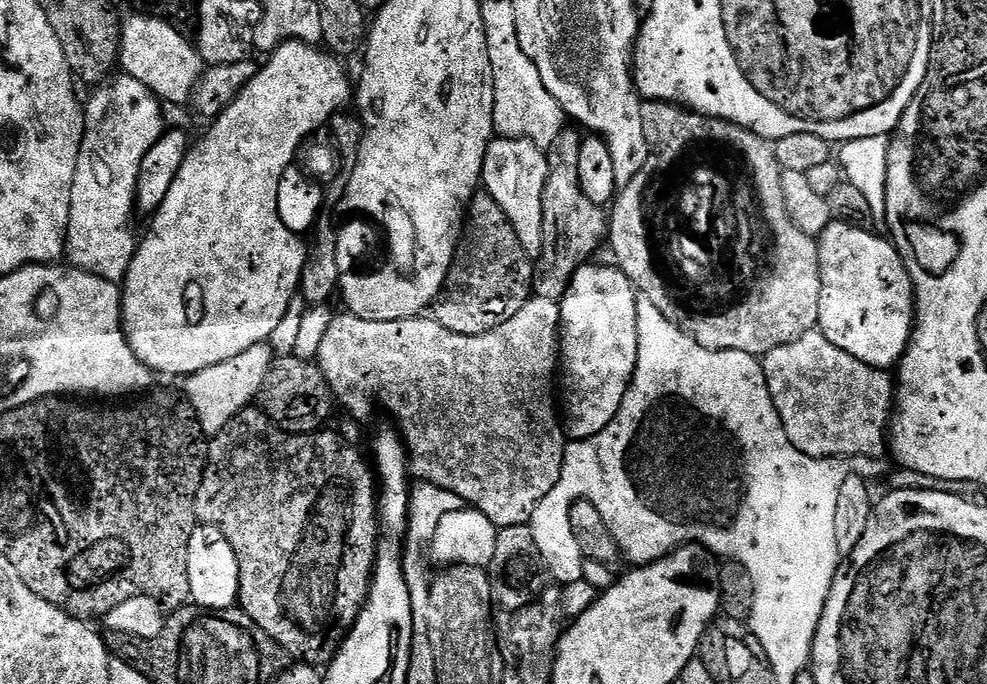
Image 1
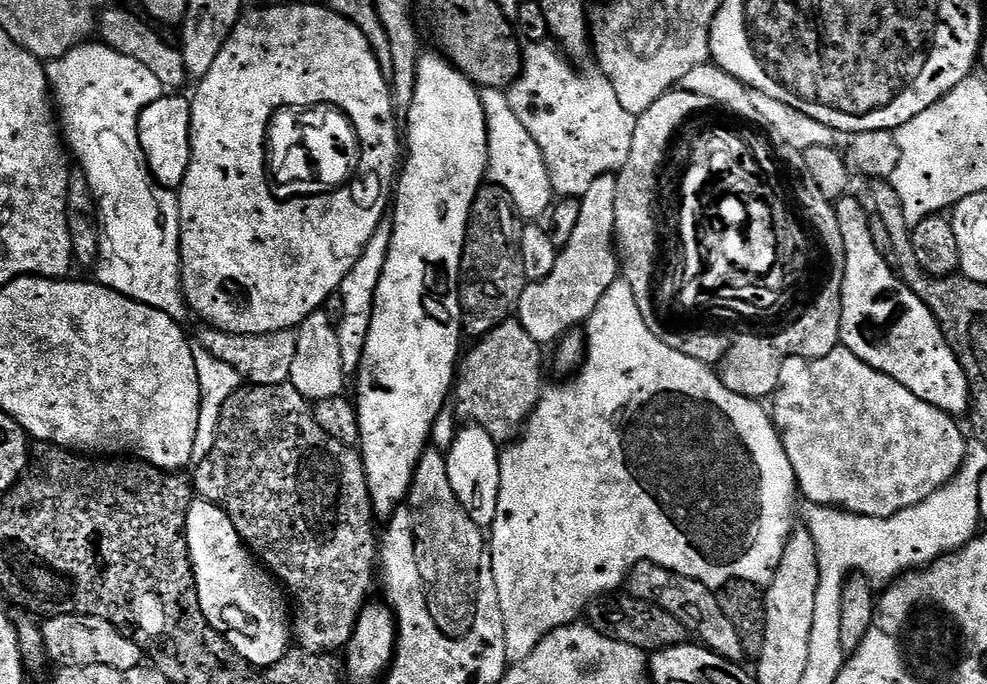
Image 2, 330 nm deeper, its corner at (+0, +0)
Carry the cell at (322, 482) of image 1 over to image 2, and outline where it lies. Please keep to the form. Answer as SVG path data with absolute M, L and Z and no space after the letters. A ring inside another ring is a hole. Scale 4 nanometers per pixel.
M291 382L278 386L258 386L254 384L241 386L226 402L226 406L220 415L220 430L210 462L199 465L195 471L195 491L203 499L210 500L213 504L219 504L224 509L224 512L230 518L230 522L234 522L238 534L248 545L252 555L286 589L287 595L294 605L295 643L306 652L336 654L347 649L356 629L358 618L363 614L366 605L369 603L370 597L368 595L372 592L372 583L375 580L377 583L378 580L378 532L376 536L376 528L372 525L372 520L374 521L372 495L368 489L364 457L360 455L359 451L355 447L330 438L330 434L326 434L326 430L322 430L322 426L318 426L313 405L302 394L298 394L298 390Z

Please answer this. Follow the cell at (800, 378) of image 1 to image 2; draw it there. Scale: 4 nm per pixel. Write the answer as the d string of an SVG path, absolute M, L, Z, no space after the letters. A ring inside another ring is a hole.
M838 346L830 354L817 360L787 356L782 362L780 385L776 387L772 402L773 404L770 404L772 423L775 424L776 431L780 433L780 441L790 458L790 466L796 475L799 495L805 496L809 500L807 503L812 506L843 508L845 512L853 512L859 516L889 520L894 514L898 514L915 504L921 504L926 498L930 498L930 494L934 494L944 485L956 479L956 473L964 467L968 455L969 445L964 444L964 436L960 433L959 426L956 425L959 423L953 417L926 402L922 402L922 398L910 394L910 390L906 390L906 386L902 386L898 382L894 382L894 378L874 370L866 362L859 360L849 348L843 346Z

